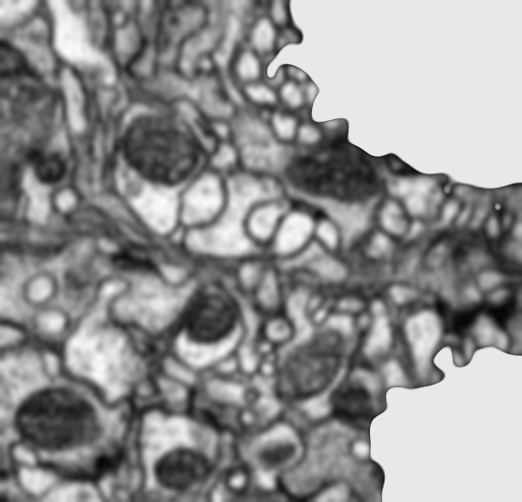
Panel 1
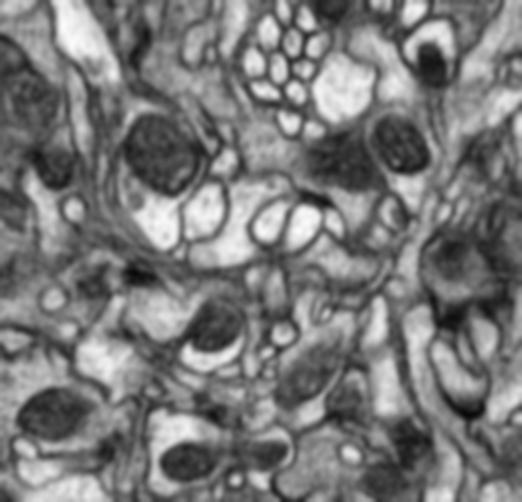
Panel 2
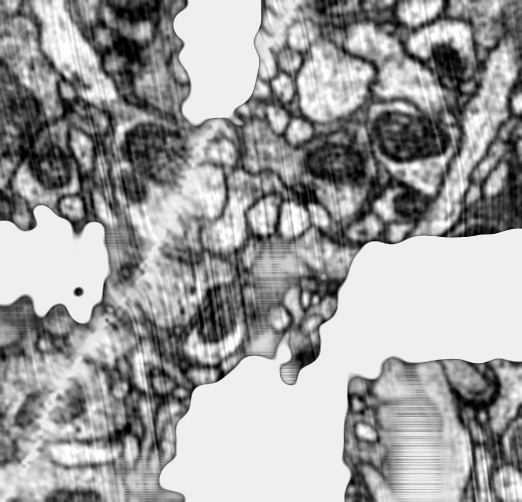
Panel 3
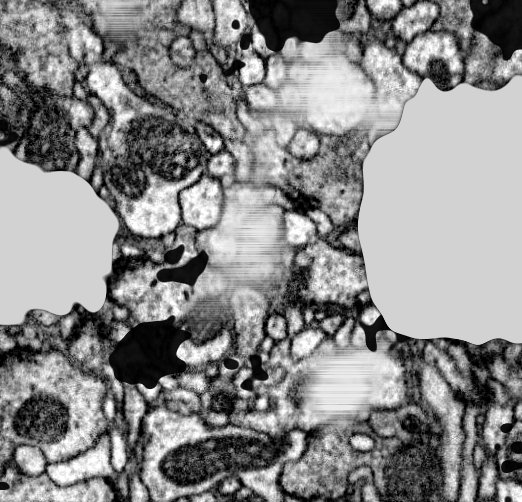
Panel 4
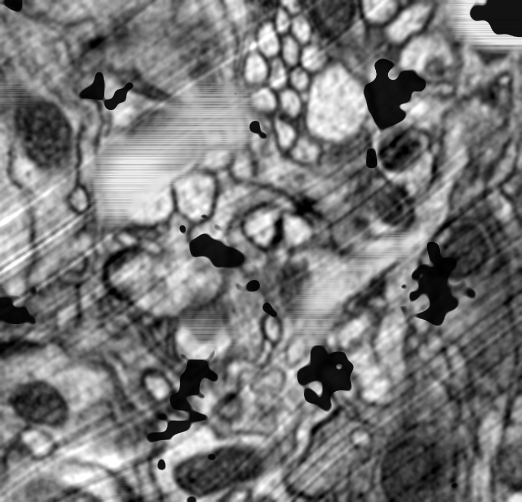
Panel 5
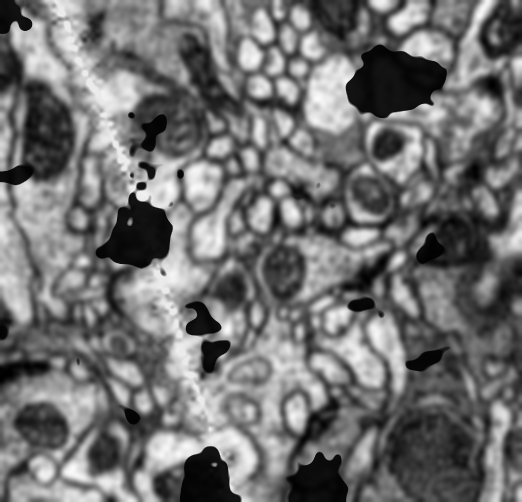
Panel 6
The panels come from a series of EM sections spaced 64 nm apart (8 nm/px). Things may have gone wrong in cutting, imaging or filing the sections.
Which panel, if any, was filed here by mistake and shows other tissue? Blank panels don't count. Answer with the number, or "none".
none

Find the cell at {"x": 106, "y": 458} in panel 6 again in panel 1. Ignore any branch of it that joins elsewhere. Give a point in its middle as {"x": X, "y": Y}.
{"x": 36, "y": 480}

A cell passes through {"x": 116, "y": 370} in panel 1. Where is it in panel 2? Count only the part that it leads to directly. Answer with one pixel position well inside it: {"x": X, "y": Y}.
{"x": 107, "y": 357}

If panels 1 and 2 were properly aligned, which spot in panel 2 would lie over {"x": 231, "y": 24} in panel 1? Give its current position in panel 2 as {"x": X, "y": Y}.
{"x": 236, "y": 16}

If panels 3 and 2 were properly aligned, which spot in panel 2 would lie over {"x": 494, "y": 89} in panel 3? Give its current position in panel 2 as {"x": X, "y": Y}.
{"x": 470, "y": 94}

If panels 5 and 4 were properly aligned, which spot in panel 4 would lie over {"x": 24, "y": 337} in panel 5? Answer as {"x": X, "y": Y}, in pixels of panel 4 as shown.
{"x": 29, "y": 346}

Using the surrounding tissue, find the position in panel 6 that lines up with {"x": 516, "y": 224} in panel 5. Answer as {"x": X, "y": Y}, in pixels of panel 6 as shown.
{"x": 502, "y": 218}

